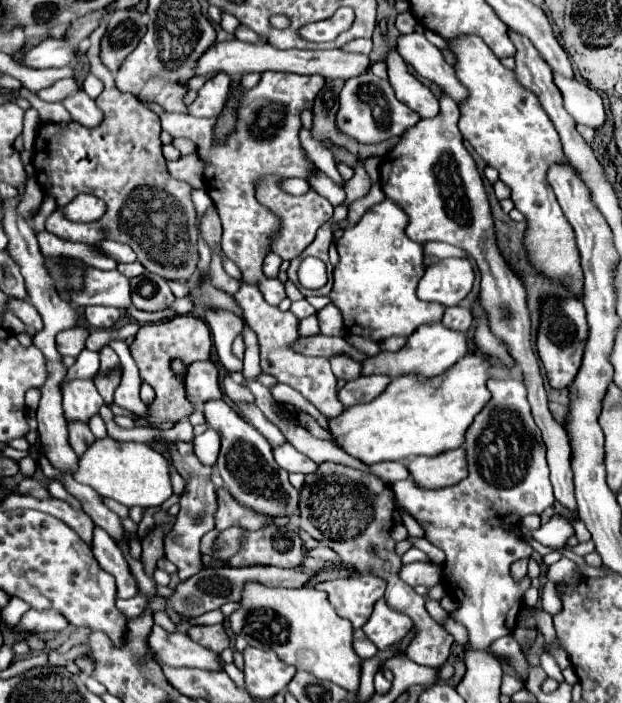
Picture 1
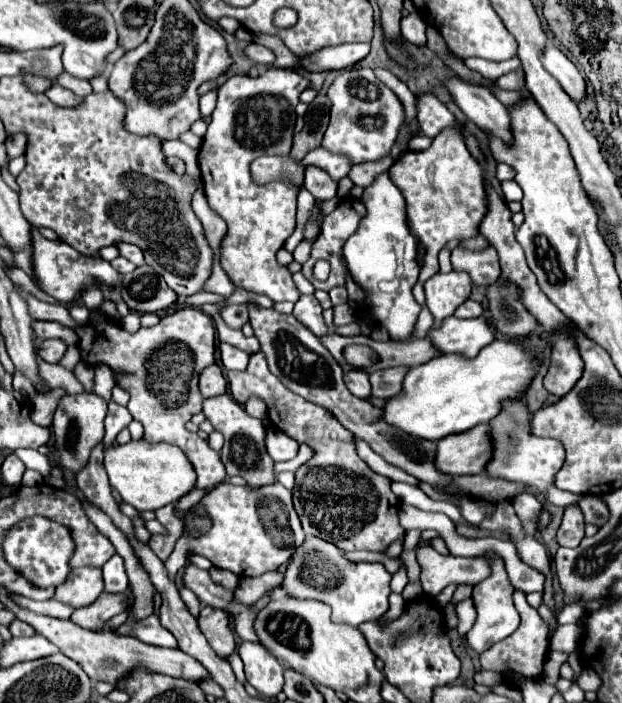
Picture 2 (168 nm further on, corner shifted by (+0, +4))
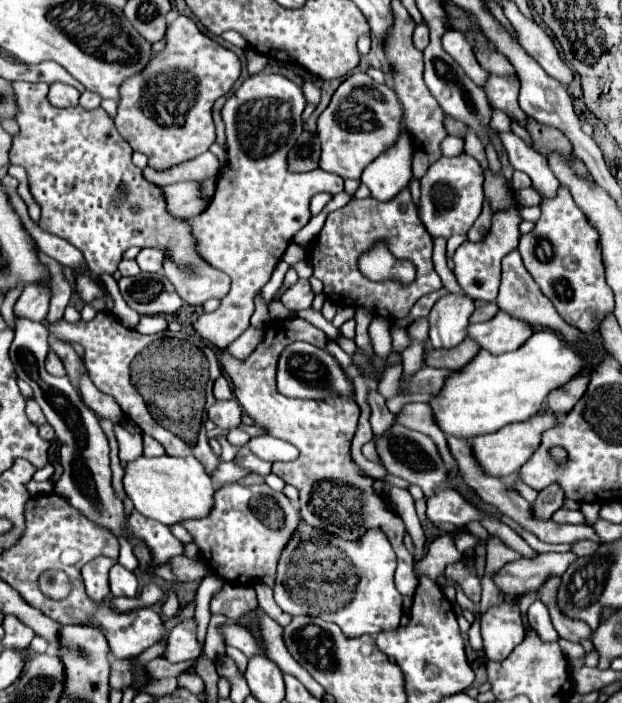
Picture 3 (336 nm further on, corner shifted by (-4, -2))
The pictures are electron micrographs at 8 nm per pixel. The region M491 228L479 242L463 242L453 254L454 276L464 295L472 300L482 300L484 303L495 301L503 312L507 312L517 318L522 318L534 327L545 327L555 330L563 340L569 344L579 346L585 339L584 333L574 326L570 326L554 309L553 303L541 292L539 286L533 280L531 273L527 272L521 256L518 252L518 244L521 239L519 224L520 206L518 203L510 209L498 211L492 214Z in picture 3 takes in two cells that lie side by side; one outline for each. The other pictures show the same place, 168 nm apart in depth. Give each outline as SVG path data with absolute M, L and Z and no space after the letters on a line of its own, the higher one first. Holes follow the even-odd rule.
M518 203L511 206L510 209L498 211L492 214L491 228L479 242L463 242L453 254L454 276L464 295L471 297L472 300L482 300L484 303L491 303L496 300L500 286L501 278L501 261L504 256L518 249L521 239L519 224L521 224L522 216L520 216L520 206Z
M518 249L504 256L501 261L500 286L495 303L499 305L499 308L503 310L503 312L507 312L517 318L522 318L534 327L545 327L550 328L550 330L555 330L555 332L558 332L558 334L563 337L563 340L569 344L579 346L585 339L584 333L563 321L563 318L561 318L559 313L554 309L551 300L541 292L539 286L535 280L533 280L531 273L527 272L525 266L523 266Z

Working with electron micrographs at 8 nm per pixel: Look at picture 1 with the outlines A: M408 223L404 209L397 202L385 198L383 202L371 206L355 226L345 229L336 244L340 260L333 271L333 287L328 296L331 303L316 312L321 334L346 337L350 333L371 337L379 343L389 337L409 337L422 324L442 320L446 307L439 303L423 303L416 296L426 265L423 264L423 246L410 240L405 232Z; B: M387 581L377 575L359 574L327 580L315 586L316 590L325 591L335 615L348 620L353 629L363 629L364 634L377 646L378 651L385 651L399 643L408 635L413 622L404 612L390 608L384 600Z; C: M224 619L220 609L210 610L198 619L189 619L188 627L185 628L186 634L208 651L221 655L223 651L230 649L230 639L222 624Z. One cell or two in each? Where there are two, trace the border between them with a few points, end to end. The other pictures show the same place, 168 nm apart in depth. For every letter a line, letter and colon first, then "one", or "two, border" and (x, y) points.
A: two, border (331, 303), (340, 311), (347, 333)
B: two, border (383, 598), (381, 597), (373, 605), (370, 616), (362, 625), (362, 628)
C: two, border (221, 623), (204, 624), (188, 625)

